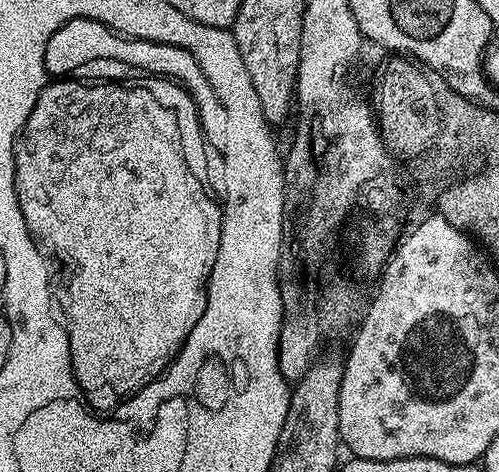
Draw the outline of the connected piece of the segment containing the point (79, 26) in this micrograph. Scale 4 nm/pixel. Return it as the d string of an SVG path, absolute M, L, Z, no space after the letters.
M72 22L62 32L54 36L54 40L48 46L46 60L50 70L54 72L74 72L78 66L82 66L85 60L108 60L108 62L122 62L126 68L148 68L154 72L164 72L172 74L172 78L182 78L194 92L196 104L192 106L194 110L194 120L204 131L204 137L210 137L211 143L217 148L224 138L226 130L226 116L222 112L223 107L219 101L218 94L208 82L208 73L204 71L205 53L195 53L188 47L184 47L184 52L168 46L156 46L154 42L124 42L119 40L113 29L92 22Z

